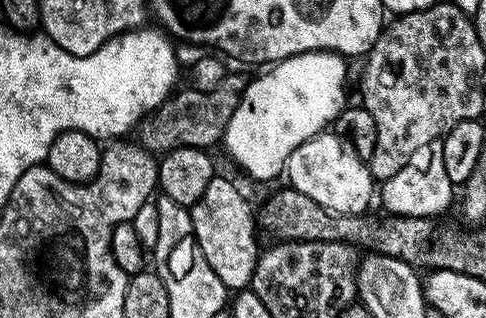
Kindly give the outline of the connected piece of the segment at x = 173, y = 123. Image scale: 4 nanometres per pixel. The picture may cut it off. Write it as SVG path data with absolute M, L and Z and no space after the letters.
M228 74L217 88L209 92L177 91L171 101L172 113L169 116L164 110L160 110L149 115L139 125L139 143L153 154L171 152L177 146L207 149L208 144L219 145L230 118L234 118L234 110L238 110L238 102L244 93L245 83L245 77Z

